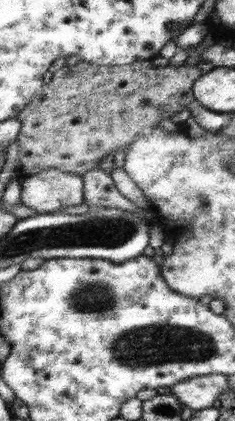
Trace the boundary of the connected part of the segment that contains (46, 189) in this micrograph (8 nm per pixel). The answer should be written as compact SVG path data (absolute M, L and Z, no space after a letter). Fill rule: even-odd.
M53 168L26 175L20 185L20 202L36 214L57 213L61 208L84 202L84 179L73 173Z

